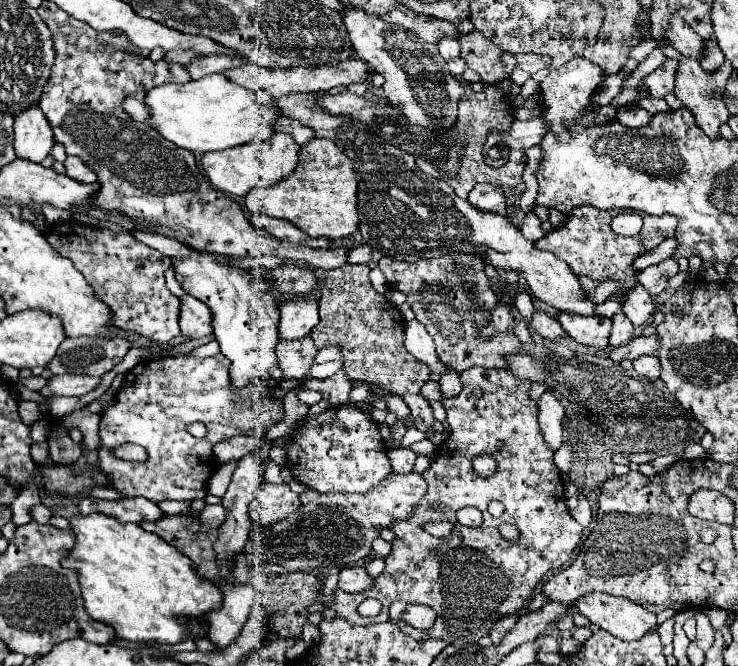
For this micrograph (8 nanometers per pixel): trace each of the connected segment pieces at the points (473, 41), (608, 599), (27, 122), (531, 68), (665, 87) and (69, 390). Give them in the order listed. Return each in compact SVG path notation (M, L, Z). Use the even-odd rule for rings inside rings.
M472 30L468 34L458 36L462 46L462 58L466 60L468 68L478 72L486 84L492 84L506 76L504 62L502 62L502 50L492 44L482 32Z
M592 592L578 598L576 608L592 624L620 640L640 640L648 630L656 628L656 614L640 608L632 600L604 592Z
M38 106L18 114L14 118L13 129L13 147L18 158L42 162L52 152L54 136Z
M518 54L518 68L526 70L528 74L536 74L548 68L548 56L542 54Z
M666 60L658 70L654 70L654 73L644 78L652 98L664 98L666 94L674 92L676 70L678 70L678 60Z
M62 374L52 376L48 386L40 390L42 396L84 396L98 386L98 376L76 376L76 374Z

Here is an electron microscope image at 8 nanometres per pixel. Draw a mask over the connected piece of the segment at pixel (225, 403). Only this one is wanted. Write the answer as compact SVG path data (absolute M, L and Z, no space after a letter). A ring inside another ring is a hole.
M216 354L212 358L194 358L194 356L178 356L178 358L158 358L148 360L142 364L136 364L128 376L126 384L118 392L118 400L114 406L106 408L102 412L100 422L100 468L104 474L112 476L112 486L116 490L122 490L126 496L144 496L152 502L162 500L186 500L192 502L196 498L206 496L206 486L210 476L216 472L218 464L212 456L212 446L216 442L222 442L224 438L240 434L240 428L264 428L278 420L282 420L284 412L280 410L280 400L268 398L268 400L252 400L252 408L248 412L236 412L232 408L232 388L230 388L230 362ZM194 422L202 422L206 426L204 438L194 438L188 432L188 426ZM118 444L138 444L144 446L148 452L146 462L128 462L114 456L114 448Z

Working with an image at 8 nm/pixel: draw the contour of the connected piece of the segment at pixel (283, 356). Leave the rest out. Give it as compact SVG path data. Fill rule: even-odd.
M308 336L304 340L294 340L292 344L284 344L284 340L280 340L280 348L276 350L280 354L280 368L284 372L284 380L296 380L298 384L302 384L304 378L310 376L310 368L318 352L312 338Z

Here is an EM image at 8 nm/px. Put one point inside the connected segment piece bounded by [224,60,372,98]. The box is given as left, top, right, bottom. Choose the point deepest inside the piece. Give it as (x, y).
(277, 81)

